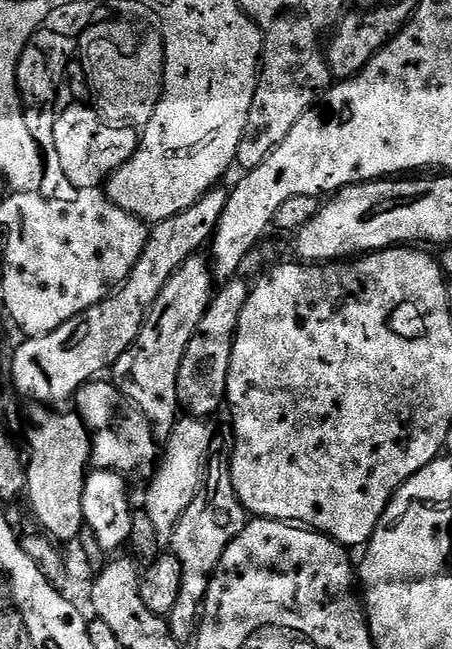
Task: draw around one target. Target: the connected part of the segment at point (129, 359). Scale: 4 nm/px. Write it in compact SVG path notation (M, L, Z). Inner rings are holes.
M200 254L191 256L182 262L182 266L178 266L170 282L162 286L162 294L158 294L154 306L150 306L145 314L138 338L110 369L117 390L146 417L160 438L170 435L178 419L181 411L178 402L178 370L182 370L186 346L190 346L190 338L194 338L198 322L202 322L214 295L214 277L210 264L202 257Z

